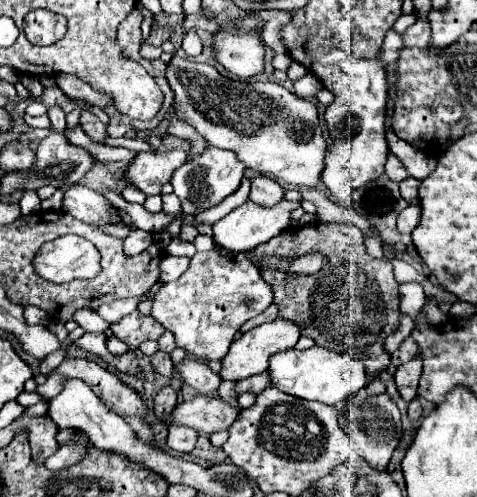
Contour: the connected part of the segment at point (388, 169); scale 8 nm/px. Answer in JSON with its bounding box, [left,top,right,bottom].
[384,154,408,182]

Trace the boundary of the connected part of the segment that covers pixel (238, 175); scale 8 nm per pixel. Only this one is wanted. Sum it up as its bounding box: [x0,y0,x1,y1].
[170,146,246,216]

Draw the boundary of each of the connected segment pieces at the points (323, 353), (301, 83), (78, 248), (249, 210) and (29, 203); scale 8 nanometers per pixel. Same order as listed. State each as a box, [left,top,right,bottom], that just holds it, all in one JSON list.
[[268,346,368,406],[294,72,324,98],[34,236,100,282],[214,200,301,252],[19,191,41,216]]

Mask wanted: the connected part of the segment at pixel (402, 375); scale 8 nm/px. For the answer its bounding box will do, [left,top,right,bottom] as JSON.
[394,354,422,402]

